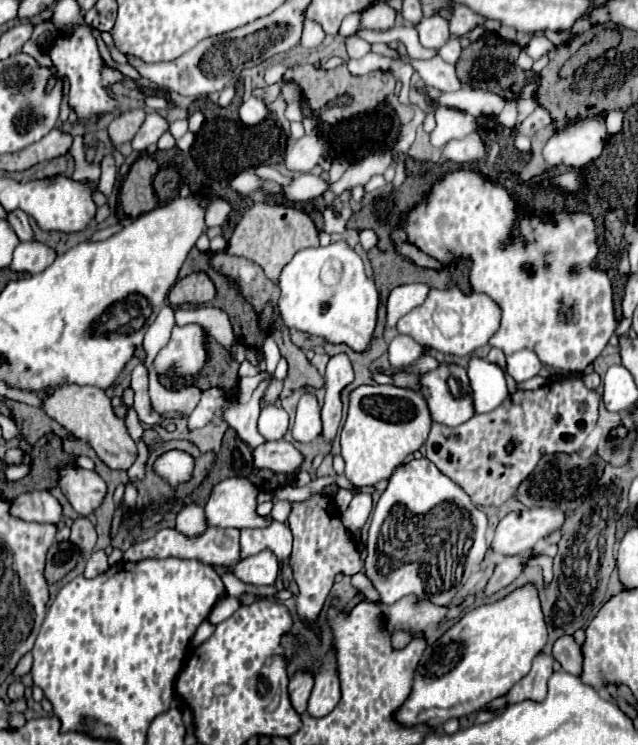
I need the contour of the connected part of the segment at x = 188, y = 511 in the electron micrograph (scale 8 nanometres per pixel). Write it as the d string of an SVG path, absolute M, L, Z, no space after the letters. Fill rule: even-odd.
M196 503L180 509L176 517L176 529L188 537L200 535L206 531L206 521L204 521L204 509Z

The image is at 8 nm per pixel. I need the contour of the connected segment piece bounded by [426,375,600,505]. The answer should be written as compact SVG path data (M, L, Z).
M580 375L552 381L536 391L518 389L516 393L508 395L508 399L496 411L474 415L472 419L468 419L458 427L432 423L432 431L426 439L426 457L444 475L448 475L454 483L458 483L474 501L474 505L502 505L516 493L518 485L534 471L534 467L544 455L554 455L554 453L572 455L584 447L586 437L592 433L598 421L598 407L600 407L600 395L588 389Z

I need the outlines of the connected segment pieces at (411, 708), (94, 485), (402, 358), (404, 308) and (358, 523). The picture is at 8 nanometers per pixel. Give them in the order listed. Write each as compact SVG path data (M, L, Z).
M534 583L510 591L496 603L468 611L424 651L416 669L412 695L398 709L396 719L402 725L426 723L428 727L438 729L450 717L480 711L486 703L508 693L530 673L532 659L544 649L546 641L548 627Z
M64 467L60 471L60 489L82 517L92 515L106 497L106 483L100 475L80 467Z
M398 335L388 349L388 361L392 367L406 367L412 365L416 359L420 359L426 353L428 347L416 343L414 339L408 339L406 335Z
M424 283L400 285L392 289L388 297L388 325L386 327L394 327L400 317L412 311L412 307L420 307L420 303L424 303L424 299L428 297L428 291L430 287Z
M356 493L348 509L342 513L342 523L348 531L358 531L366 523L372 511L372 497L368 493Z

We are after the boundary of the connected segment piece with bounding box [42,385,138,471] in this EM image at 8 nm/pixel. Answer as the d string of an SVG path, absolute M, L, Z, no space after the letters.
M68 385L68 387L56 387L52 395L42 395L42 411L58 421L66 431L70 431L74 437L88 441L96 455L110 467L110 469L122 469L128 471L132 463L138 457L138 449L134 439L130 437L126 429L126 421L116 417L110 399L104 395L102 389L92 385Z

